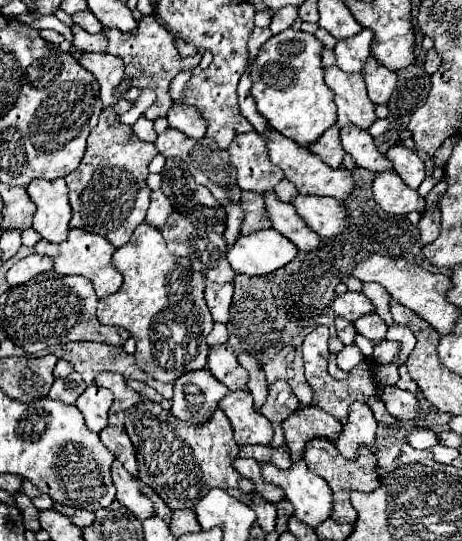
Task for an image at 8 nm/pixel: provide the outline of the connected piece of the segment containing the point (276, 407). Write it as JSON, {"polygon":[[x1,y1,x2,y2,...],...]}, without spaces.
{"polygon":[[276,380,268,386,268,398,266,404,260,408,260,412,272,422,274,426,274,438,270,446,278,448,284,446,284,434,282,434,282,420,290,416,298,408,298,398,292,392,292,388,286,384,286,380]]}

